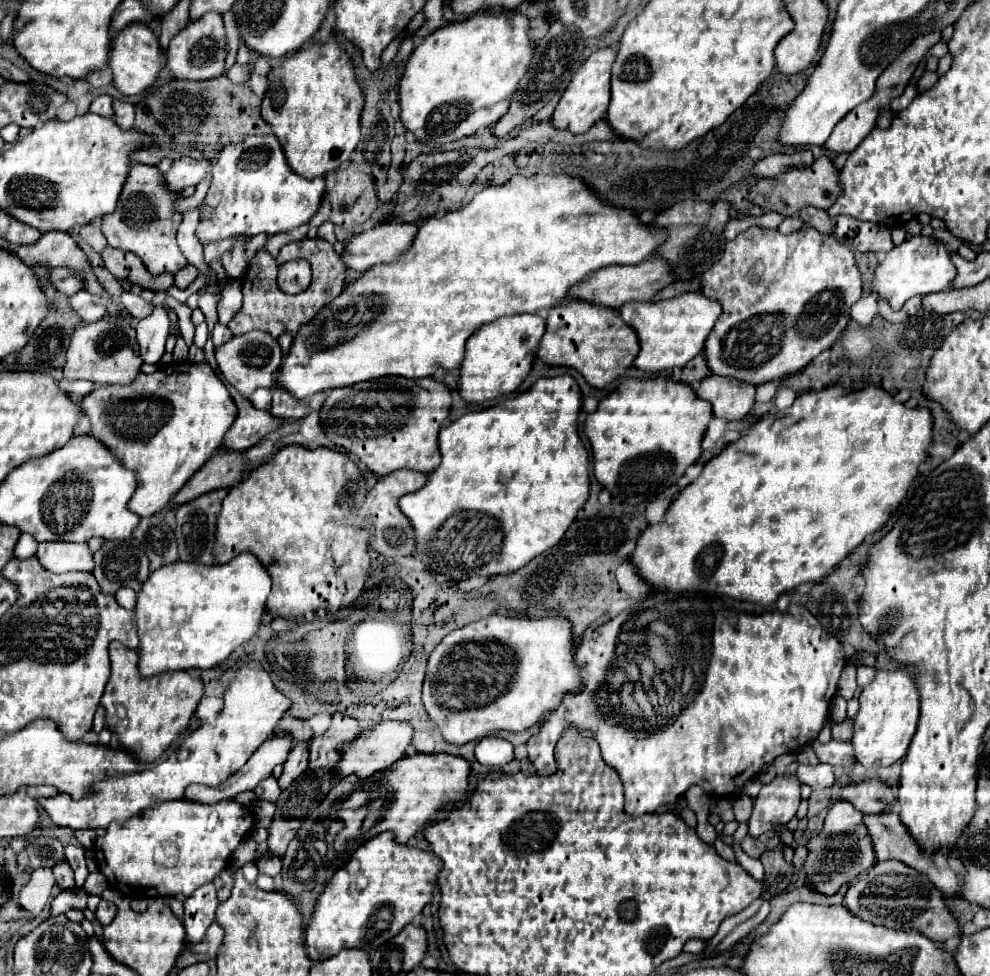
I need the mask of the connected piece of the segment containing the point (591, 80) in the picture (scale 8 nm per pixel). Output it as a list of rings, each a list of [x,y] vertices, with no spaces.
[[[599,49],[579,67],[579,71],[573,75],[569,87],[561,95],[561,99],[555,107],[555,113],[551,117],[551,125],[555,129],[571,131],[573,135],[577,135],[577,133],[589,131],[595,121],[603,119],[603,115],[607,113],[607,107],[609,107],[609,99],[611,99],[609,79],[611,79],[613,61],[615,61],[613,49]]]

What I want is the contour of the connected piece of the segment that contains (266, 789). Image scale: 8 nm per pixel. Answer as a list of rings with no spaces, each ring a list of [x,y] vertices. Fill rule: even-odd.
[[[267,777],[267,779],[261,781],[261,785],[257,785],[257,789],[255,789],[257,799],[267,799],[267,801],[273,801],[273,803],[277,801],[279,793],[281,793],[281,789],[279,789],[275,777]]]

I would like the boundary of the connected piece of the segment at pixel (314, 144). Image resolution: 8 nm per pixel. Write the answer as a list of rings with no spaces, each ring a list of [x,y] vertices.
[[[331,37],[325,45],[319,47],[305,43],[303,49],[283,59],[283,65],[273,69],[267,77],[269,89],[263,97],[261,117],[273,127],[273,133],[283,147],[289,167],[297,175],[307,179],[315,179],[317,175],[335,171],[343,161],[349,159],[359,143],[359,117],[363,109],[363,91],[355,79],[355,69],[349,63],[349,57],[339,47],[337,39]]]

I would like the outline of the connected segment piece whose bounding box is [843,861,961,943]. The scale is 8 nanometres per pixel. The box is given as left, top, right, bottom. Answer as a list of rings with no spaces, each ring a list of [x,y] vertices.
[[[879,861],[869,869],[869,873],[863,873],[847,889],[843,905],[863,921],[885,925],[889,929],[917,929],[921,935],[937,943],[945,943],[951,937],[961,937],[959,925],[953,913],[945,907],[945,899],[935,885],[925,875],[903,865],[901,861]]]

